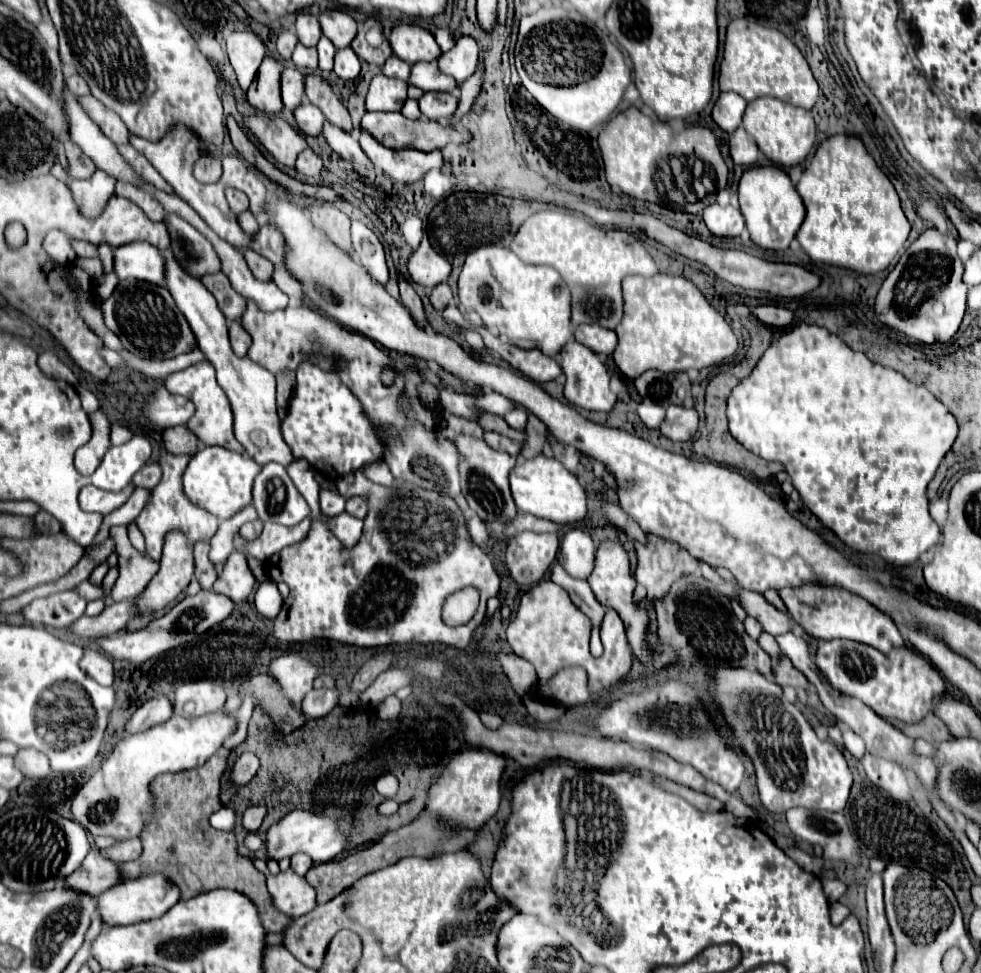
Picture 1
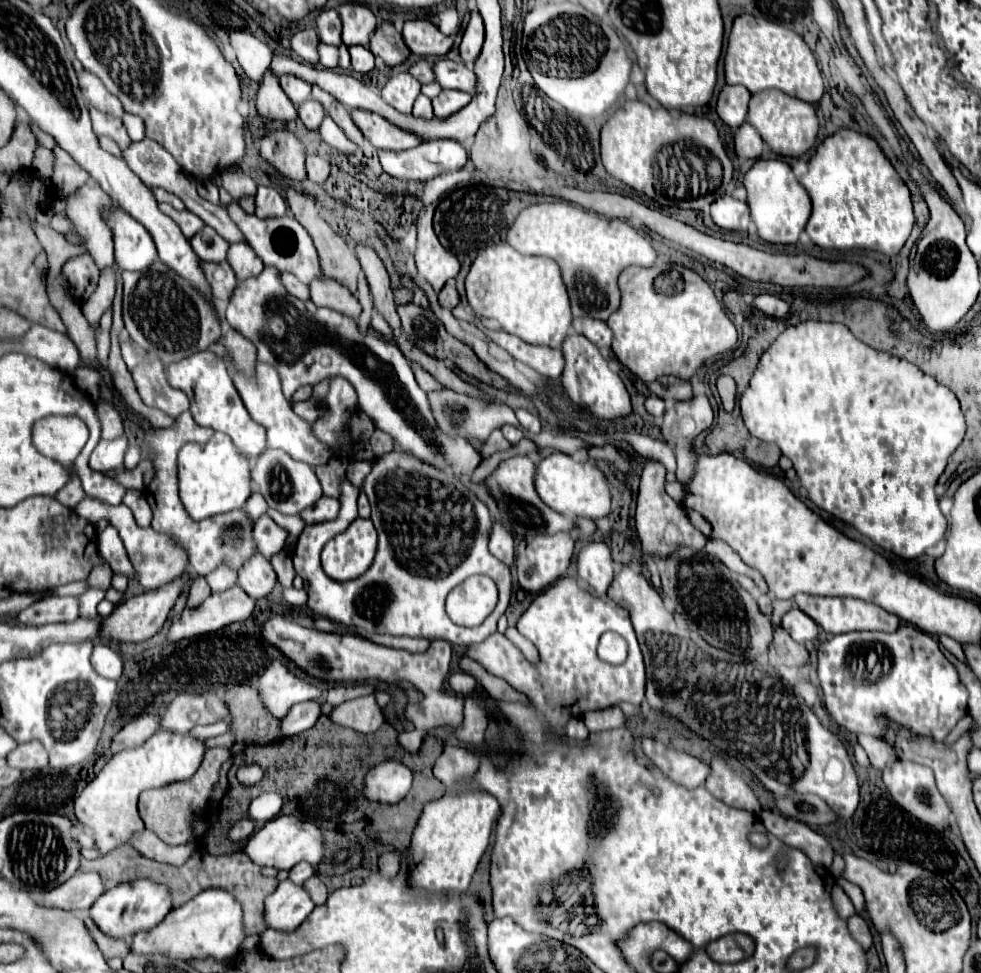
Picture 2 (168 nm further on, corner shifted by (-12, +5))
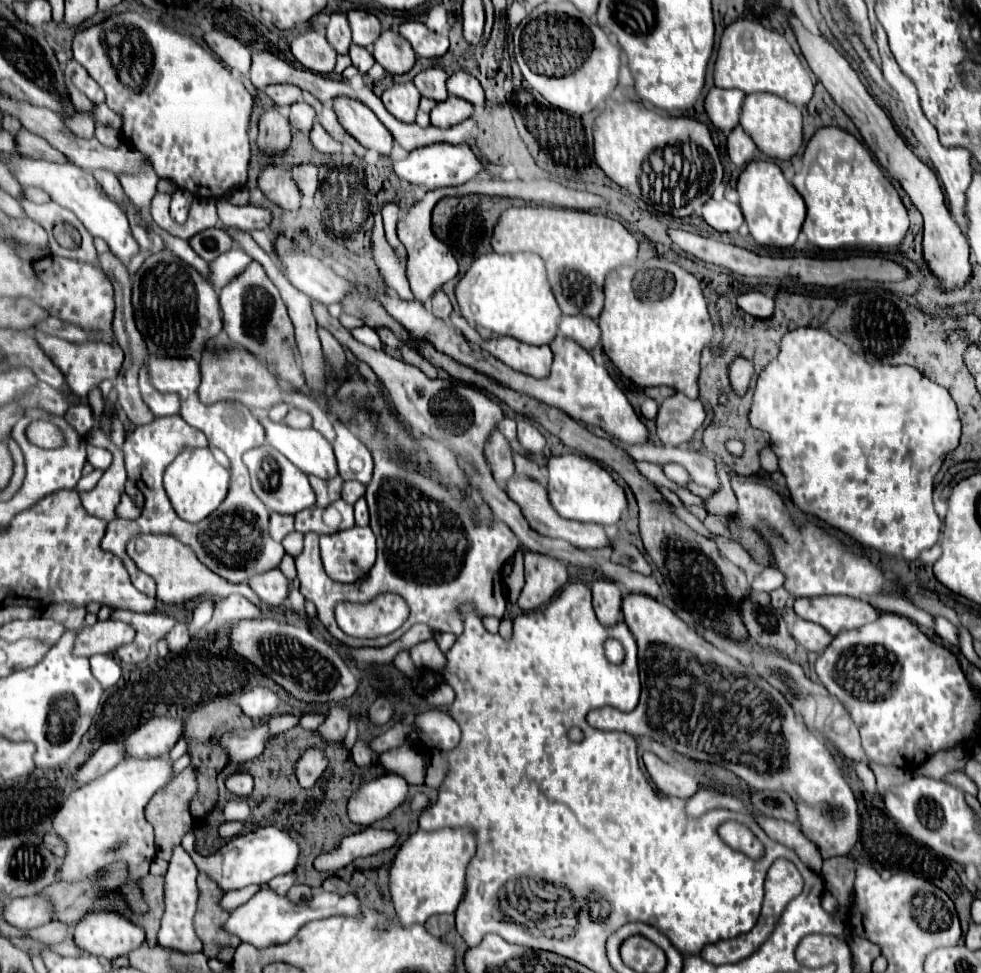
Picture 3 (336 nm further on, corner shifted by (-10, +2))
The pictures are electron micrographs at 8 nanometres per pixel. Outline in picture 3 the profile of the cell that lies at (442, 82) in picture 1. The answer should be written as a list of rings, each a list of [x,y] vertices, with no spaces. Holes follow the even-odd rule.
[[[454,72],[448,80],[448,92],[458,96],[458,98],[464,98],[468,100],[470,104],[474,104],[478,110],[484,108],[484,90],[480,86],[480,82],[468,74],[468,72]]]

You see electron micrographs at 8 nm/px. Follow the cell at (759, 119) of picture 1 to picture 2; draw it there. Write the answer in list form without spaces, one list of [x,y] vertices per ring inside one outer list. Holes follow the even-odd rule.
[[[768,89],[752,95],[750,107],[748,107],[748,119],[760,131],[760,137],[764,143],[778,155],[784,157],[798,157],[808,153],[818,137],[818,117],[814,111],[814,105],[808,105],[802,99],[790,97],[782,91]]]

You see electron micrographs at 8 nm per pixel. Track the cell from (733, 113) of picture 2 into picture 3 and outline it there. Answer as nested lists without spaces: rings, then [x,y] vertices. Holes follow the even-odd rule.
[[[710,88],[710,92],[704,98],[704,110],[710,118],[710,122],[728,134],[740,118],[740,108],[746,94],[742,90],[722,90],[722,88]]]

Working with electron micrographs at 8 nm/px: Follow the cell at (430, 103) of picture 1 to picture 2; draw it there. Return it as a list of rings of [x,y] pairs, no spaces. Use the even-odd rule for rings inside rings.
[[[442,89],[440,95],[436,99],[432,99],[434,105],[434,115],[444,119],[456,111],[460,111],[462,107],[466,107],[466,103],[470,103],[470,95],[464,91],[446,91]]]

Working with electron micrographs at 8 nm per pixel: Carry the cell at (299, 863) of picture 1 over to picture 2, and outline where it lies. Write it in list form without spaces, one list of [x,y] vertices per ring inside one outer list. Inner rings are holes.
[[[298,863],[296,867],[292,867],[290,871],[290,879],[294,883],[304,883],[306,879],[310,879],[314,875],[314,867],[310,863]]]

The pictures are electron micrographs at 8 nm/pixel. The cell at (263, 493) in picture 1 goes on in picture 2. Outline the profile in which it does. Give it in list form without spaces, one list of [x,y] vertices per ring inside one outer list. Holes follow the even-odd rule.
[[[266,449],[258,457],[252,469],[252,479],[260,487],[260,493],[264,495],[268,507],[284,515],[300,515],[304,509],[312,507],[322,497],[322,489],[314,475],[314,469],[302,461],[294,461],[280,449]]]

